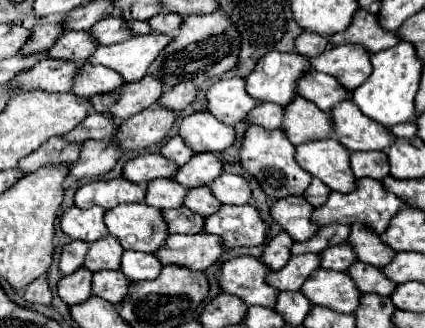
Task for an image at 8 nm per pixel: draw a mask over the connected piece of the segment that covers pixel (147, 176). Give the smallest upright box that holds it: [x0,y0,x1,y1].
[124,153,178,185]

